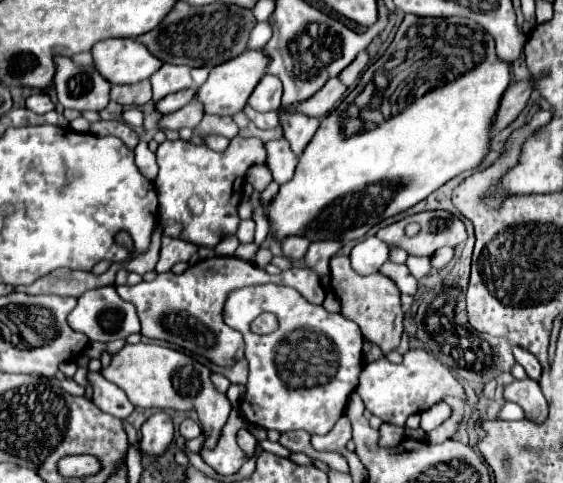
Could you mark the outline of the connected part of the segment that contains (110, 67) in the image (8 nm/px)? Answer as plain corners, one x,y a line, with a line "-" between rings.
106,39
92,47
94,67
116,83
138,83
148,79
162,63
134,39

